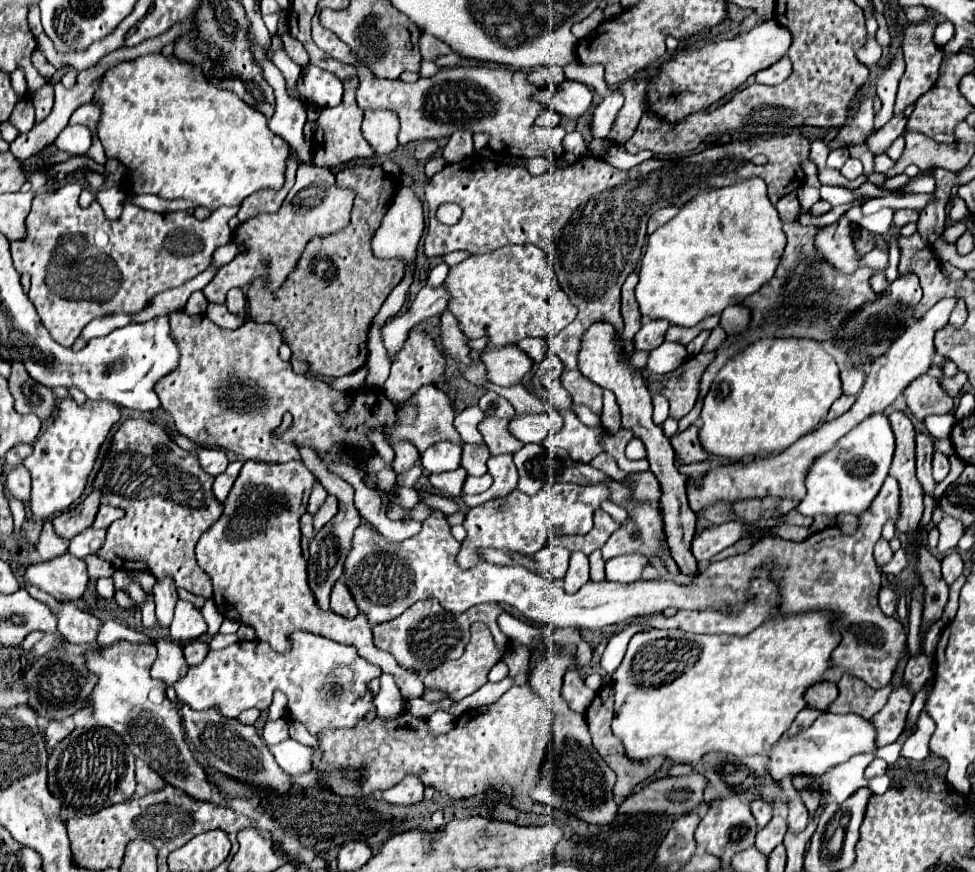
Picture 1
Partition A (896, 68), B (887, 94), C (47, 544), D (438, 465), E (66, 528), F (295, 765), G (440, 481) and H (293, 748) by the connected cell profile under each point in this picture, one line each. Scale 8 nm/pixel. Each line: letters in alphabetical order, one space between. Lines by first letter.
A B
C
D
E
F H
G

